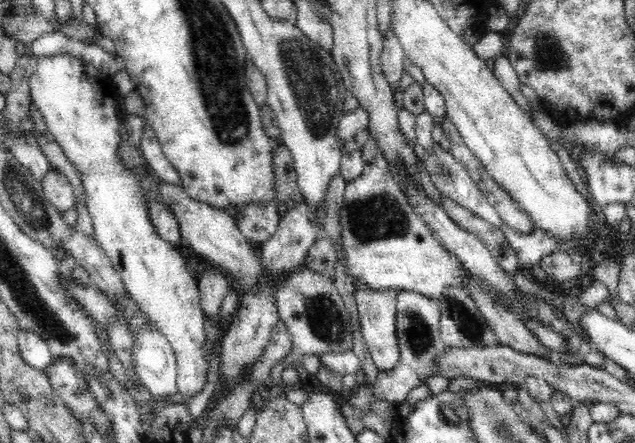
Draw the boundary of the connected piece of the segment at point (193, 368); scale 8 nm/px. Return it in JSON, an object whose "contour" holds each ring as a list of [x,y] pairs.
{"contour":[[[71,54],[52,55],[38,59],[35,73],[29,78],[30,94],[33,103],[45,119],[53,139],[60,145],[69,163],[83,168],[85,177],[81,185],[87,199],[87,211],[91,217],[94,234],[92,238],[106,251],[111,265],[121,276],[129,296],[136,301],[140,310],[149,318],[169,341],[176,356],[177,379],[176,386],[179,395],[195,395],[205,387],[205,333],[203,333],[203,308],[200,304],[198,280],[187,267],[185,257],[179,253],[176,246],[159,239],[152,231],[149,209],[142,199],[142,191],[138,191],[138,179],[134,173],[124,171],[120,160],[116,159],[115,149],[124,139],[119,132],[121,127],[121,110],[119,110],[119,94],[115,92],[112,76],[106,75],[99,68],[92,67],[81,58]]]}

